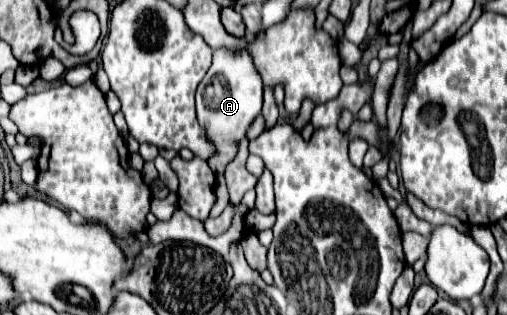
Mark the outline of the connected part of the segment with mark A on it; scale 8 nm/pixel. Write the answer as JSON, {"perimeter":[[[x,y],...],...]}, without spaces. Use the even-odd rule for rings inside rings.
{"perimeter":[[[223,50],[213,52],[213,64],[197,90],[197,120],[203,126],[205,138],[215,146],[215,154],[207,160],[209,168],[221,176],[227,164],[237,156],[239,142],[247,138],[251,122],[259,116],[263,102],[263,82],[255,72],[253,60],[247,52],[233,54]]]}

